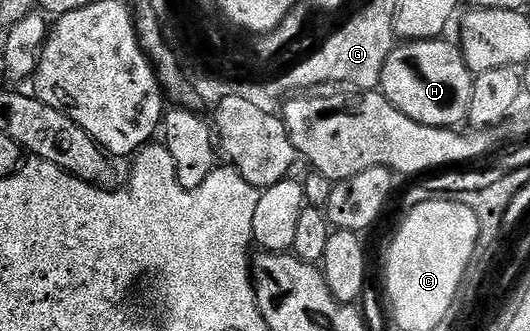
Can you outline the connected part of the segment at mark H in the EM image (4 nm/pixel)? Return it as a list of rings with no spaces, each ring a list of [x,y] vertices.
[[[446,38],[438,39],[412,39],[400,42],[389,53],[385,61],[385,69],[381,73],[379,87],[381,94],[386,97],[393,106],[401,109],[405,117],[413,117],[421,125],[437,126],[445,128],[458,128],[459,123],[468,122],[467,114],[469,105],[473,101],[473,89],[475,88],[475,75],[467,67],[463,60],[462,50],[454,42],[446,43]]]

